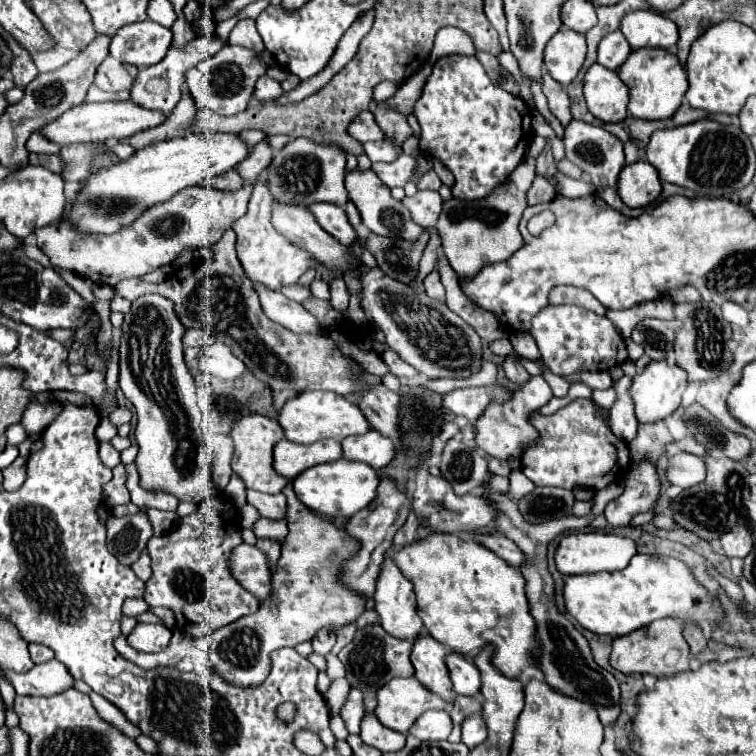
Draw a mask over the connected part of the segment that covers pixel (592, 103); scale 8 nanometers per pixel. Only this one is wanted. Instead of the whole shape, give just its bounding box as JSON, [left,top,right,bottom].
[584,64,628,122]

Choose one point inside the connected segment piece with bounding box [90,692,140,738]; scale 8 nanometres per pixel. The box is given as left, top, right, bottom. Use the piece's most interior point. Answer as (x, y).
(106, 711)

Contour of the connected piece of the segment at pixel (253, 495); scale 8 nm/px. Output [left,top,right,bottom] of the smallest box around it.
[248,490,286,520]

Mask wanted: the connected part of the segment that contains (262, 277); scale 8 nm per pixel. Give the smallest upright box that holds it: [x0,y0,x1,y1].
[232,180,316,290]

